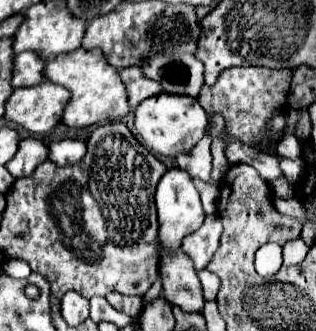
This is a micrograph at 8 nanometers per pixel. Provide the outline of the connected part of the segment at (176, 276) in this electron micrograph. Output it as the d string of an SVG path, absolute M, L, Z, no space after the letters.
M178 250L178 258L170 258L166 262L166 270L162 270L162 296L172 304L182 308L184 312L202 312L204 294L202 284L194 266L190 266L190 258Z

